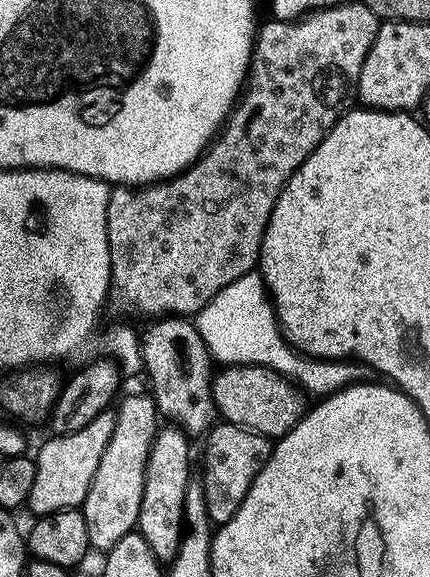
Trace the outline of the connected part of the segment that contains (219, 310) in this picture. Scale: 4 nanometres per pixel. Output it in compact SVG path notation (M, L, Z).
M259 273L243 274L234 280L234 284L226 284L213 296L205 306L195 315L196 330L202 336L209 354L220 364L243 364L246 366L265 366L274 372L278 372L284 378L291 380L299 386L301 391L309 395L327 396L334 394L338 390L343 390L345 386L367 382L370 378L369 367L362 362L355 360L337 360L335 358L309 358L292 349L288 345L288 339L282 333L282 327L276 320L276 311L272 304L272 299L268 293L268 287L264 285L264 279Z

